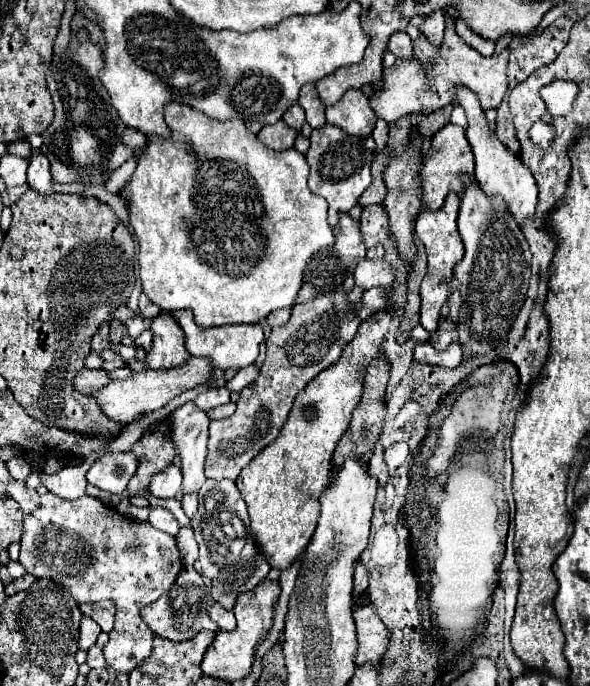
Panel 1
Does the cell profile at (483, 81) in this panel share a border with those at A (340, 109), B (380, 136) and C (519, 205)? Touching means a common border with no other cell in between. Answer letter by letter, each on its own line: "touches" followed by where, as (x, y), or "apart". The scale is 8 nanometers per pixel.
A: touches (372, 108)
B: touches (383, 120)
C: touches (473, 92)

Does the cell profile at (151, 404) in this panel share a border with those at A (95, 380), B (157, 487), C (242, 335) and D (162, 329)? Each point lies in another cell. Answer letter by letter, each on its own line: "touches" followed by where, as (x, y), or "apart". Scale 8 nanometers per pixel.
A: touches (98, 388)
B: apart
C: touches (206, 357)
D: touches (169, 368)

